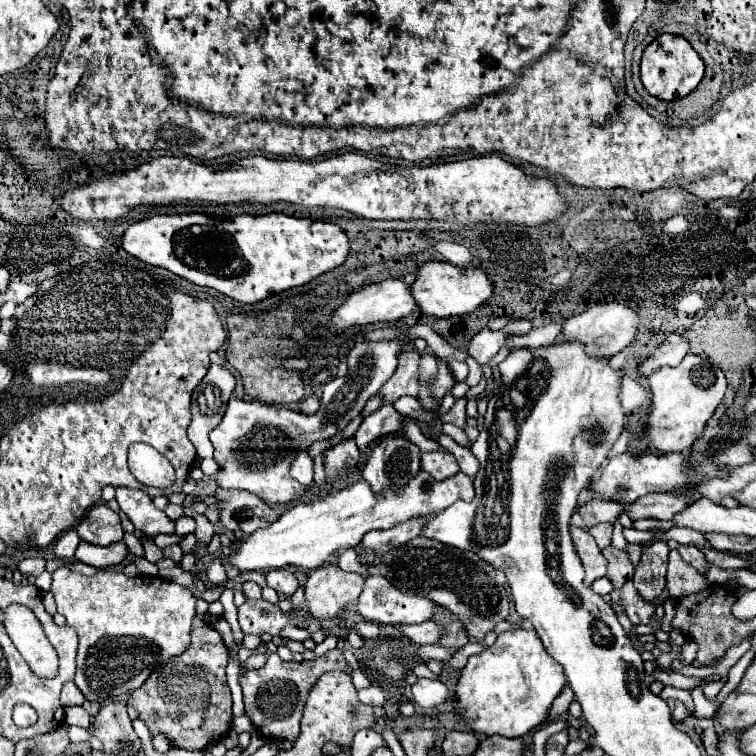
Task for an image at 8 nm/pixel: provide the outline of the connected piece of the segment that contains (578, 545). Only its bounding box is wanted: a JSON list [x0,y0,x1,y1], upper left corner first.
[571,525,607,587]

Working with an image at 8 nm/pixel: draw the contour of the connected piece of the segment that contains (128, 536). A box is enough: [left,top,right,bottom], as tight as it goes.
[125,533,145,557]

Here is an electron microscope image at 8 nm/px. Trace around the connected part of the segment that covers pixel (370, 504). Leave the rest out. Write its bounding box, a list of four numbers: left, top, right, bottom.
[229,471,473,571]

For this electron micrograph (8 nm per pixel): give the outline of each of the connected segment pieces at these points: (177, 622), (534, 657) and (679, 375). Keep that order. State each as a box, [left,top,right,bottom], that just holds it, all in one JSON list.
[[49,567,197,703],[451,629,565,737],[643,353,727,453]]

